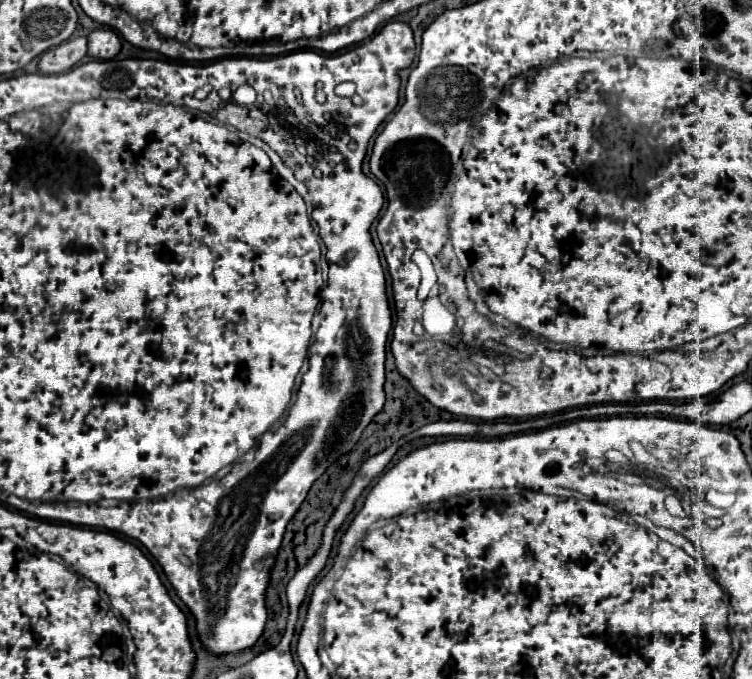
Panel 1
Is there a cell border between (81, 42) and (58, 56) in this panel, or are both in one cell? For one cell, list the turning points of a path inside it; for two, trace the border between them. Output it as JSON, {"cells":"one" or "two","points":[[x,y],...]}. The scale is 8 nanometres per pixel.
{"cells":"one","points":[[68,46]]}

